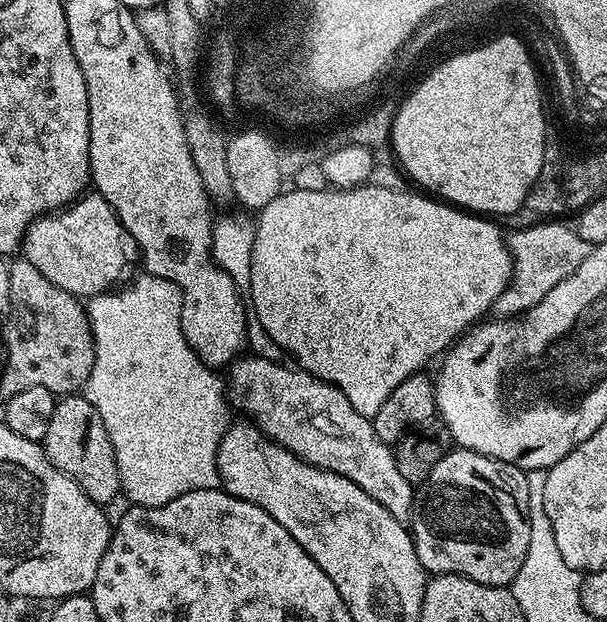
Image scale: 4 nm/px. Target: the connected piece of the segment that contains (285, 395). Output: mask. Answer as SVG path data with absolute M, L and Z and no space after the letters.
M238 357L227 370L227 398L232 409L242 410L245 413L242 415L252 420L257 429L280 446L286 446L298 458L347 476L347 480L359 484L371 500L379 500L391 516L408 523L415 505L415 488L403 480L396 453L390 443L375 436L372 421L359 413L341 390L306 370L266 358L245 357Z

